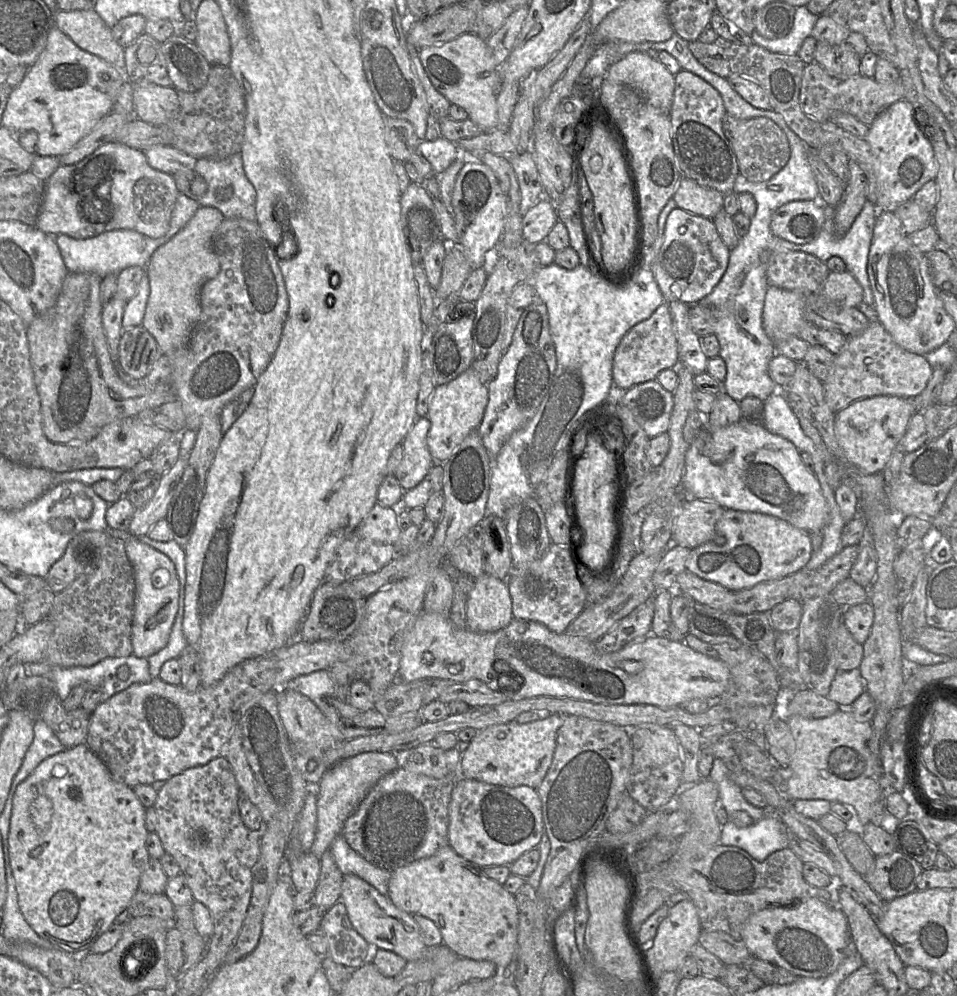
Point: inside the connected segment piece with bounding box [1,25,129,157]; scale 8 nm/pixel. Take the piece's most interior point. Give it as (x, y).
(67, 91)

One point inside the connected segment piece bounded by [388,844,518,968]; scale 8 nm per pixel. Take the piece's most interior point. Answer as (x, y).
(477, 918)

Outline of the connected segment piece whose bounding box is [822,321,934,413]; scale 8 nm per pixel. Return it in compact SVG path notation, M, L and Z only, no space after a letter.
M870 321L864 331L847 337L843 349L835 355L832 374L822 382L825 401L834 413L846 408L859 399L873 396L887 395L914 398L925 389L932 377L934 369L927 359L923 355L909 352L900 347L879 321Z

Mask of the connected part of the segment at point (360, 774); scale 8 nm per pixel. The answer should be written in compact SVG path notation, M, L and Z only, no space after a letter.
M365 752L340 760L322 775L317 784L308 783L309 791L312 787L319 787L315 837L308 851L320 859L336 836L342 834L344 822L356 810L368 791L381 777L398 767L395 753Z

